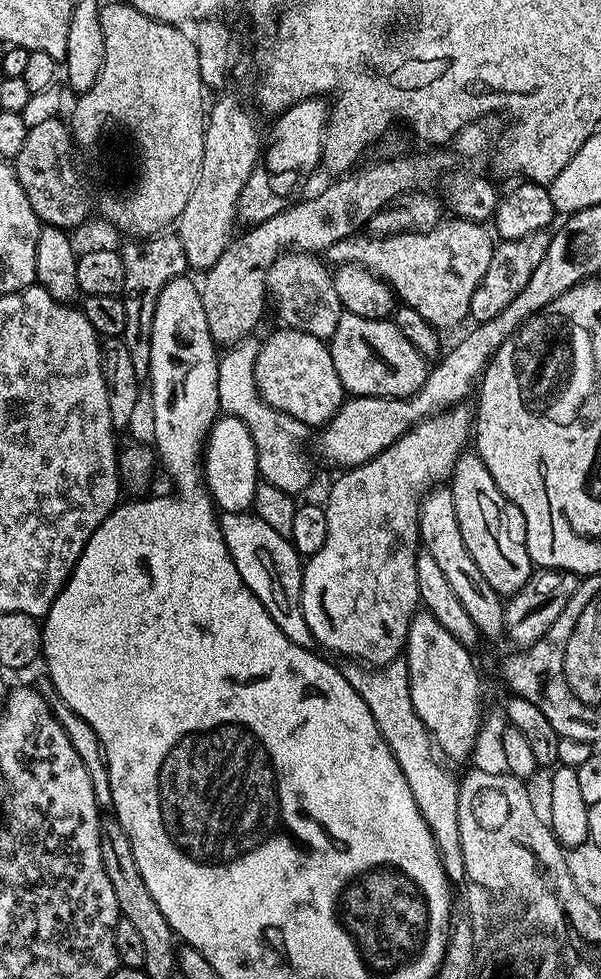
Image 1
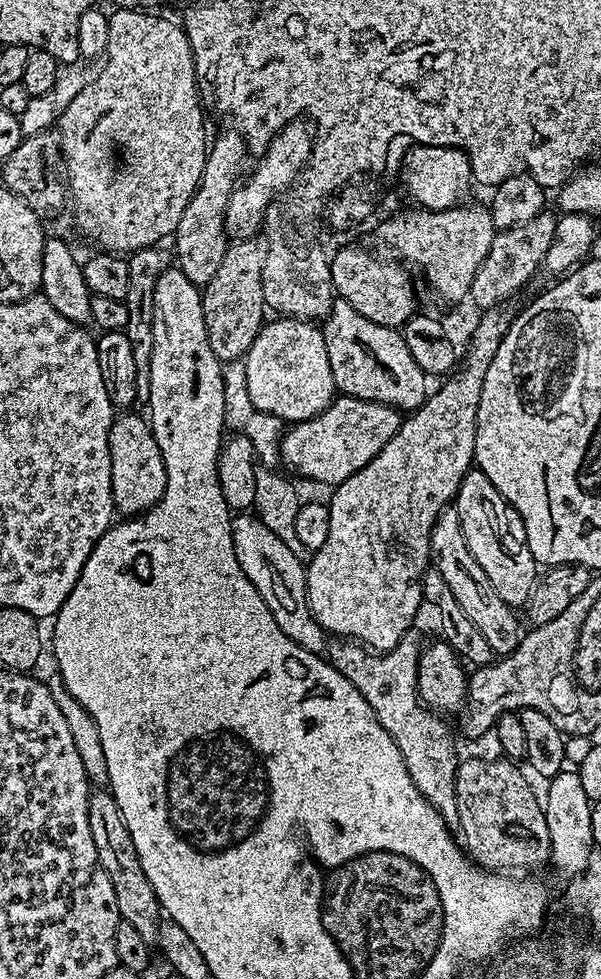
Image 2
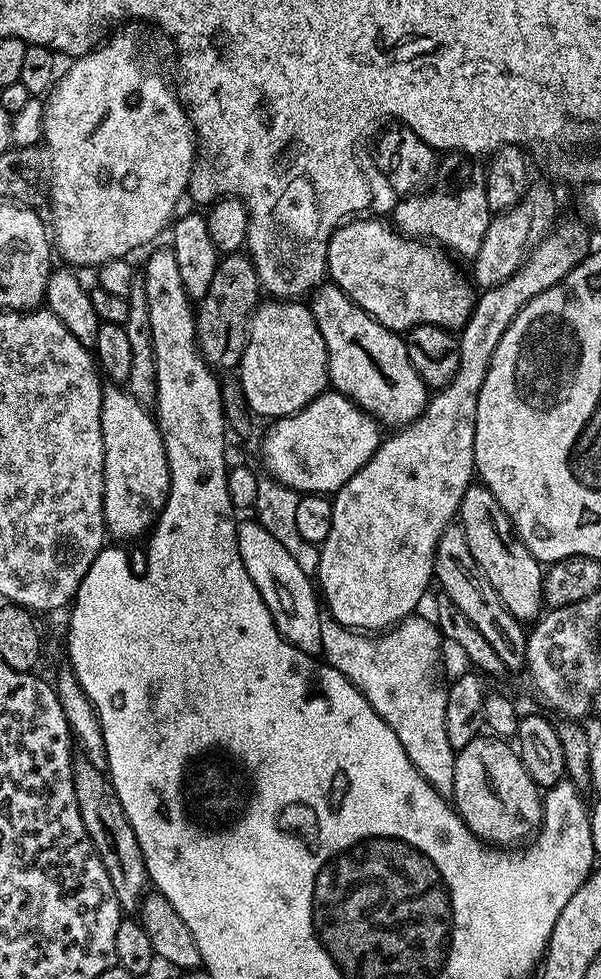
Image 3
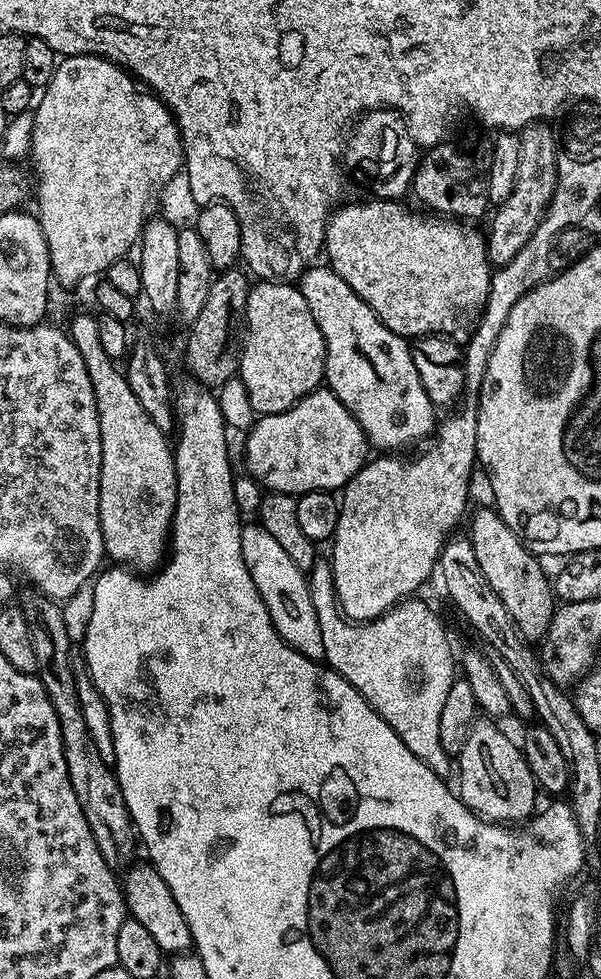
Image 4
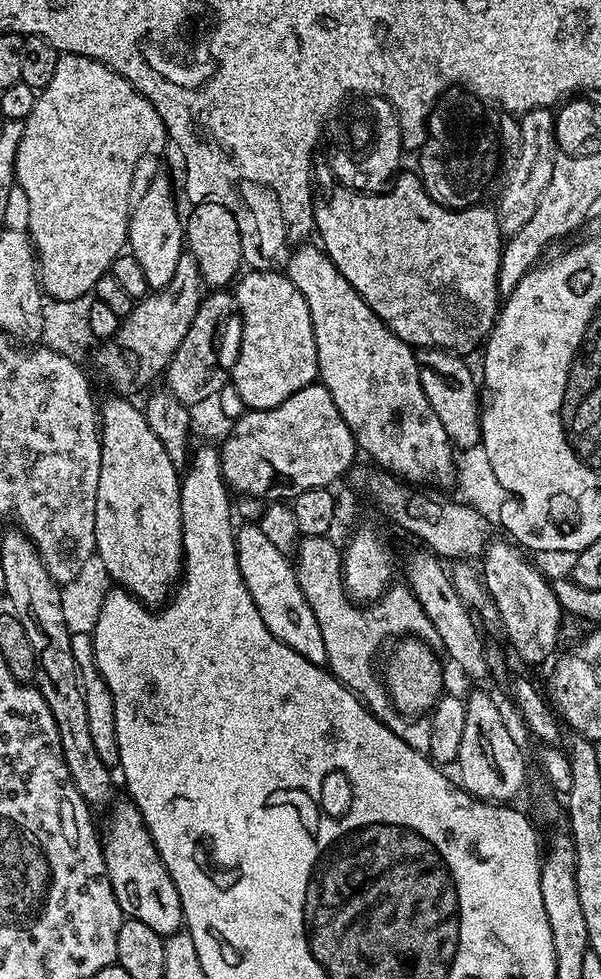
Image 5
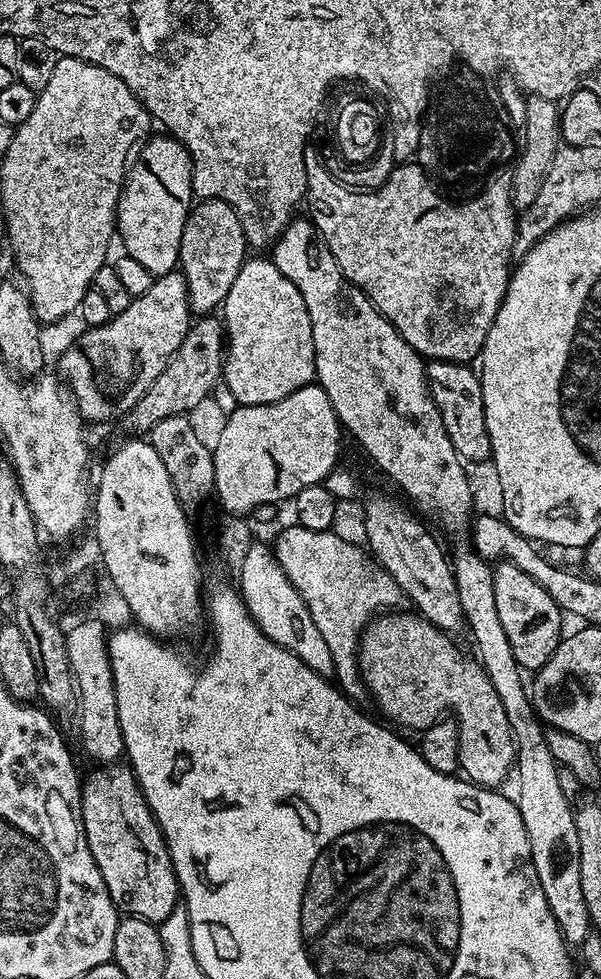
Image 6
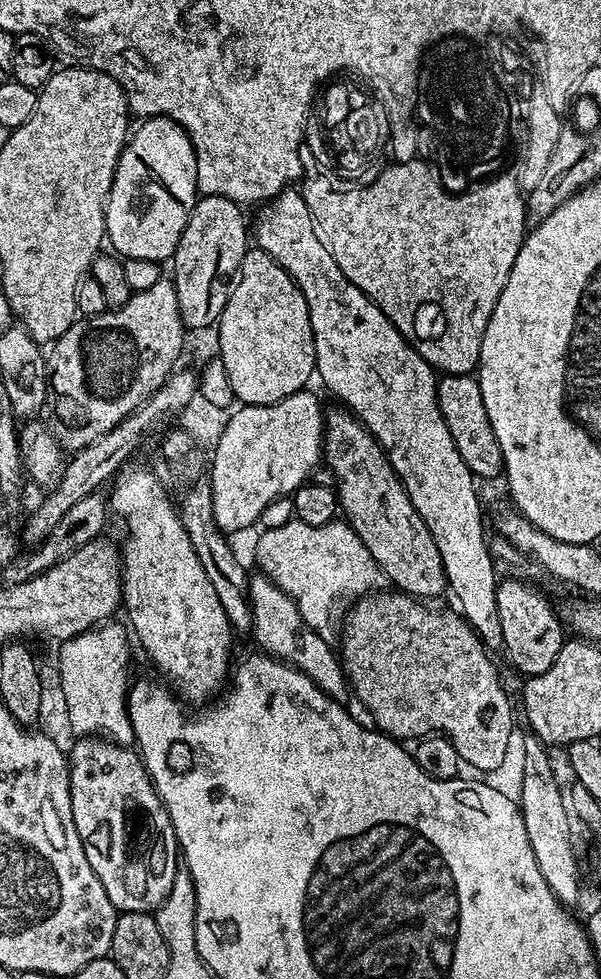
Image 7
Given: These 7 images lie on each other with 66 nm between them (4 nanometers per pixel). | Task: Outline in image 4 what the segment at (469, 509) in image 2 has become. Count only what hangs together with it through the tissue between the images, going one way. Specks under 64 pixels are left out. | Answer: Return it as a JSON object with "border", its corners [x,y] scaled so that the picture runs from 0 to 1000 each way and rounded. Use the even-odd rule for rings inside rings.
{"border":[[[819,517],[799,519],[787,525],[782,551],[789,558],[789,570],[795,570],[795,578],[802,586],[809,586],[809,594],[815,594],[822,607],[835,611],[835,619],[842,619],[865,649],[880,656],[903,655],[922,624],[922,601],[913,589],[912,592],[905,589],[905,580],[899,577],[903,575],[855,545],[855,541],[842,537],[832,524]]]}

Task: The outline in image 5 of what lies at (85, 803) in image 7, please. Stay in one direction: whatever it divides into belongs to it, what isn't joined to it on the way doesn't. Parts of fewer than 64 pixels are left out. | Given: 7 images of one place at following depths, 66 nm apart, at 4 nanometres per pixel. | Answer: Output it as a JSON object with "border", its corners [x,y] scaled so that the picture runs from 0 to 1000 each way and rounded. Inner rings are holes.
{"border":[[[205,816],[191,818],[193,826],[180,834],[180,847],[170,850],[173,879],[190,917],[211,939],[250,946],[265,956],[286,956],[308,947],[296,909],[256,864],[236,831],[218,816]]]}

